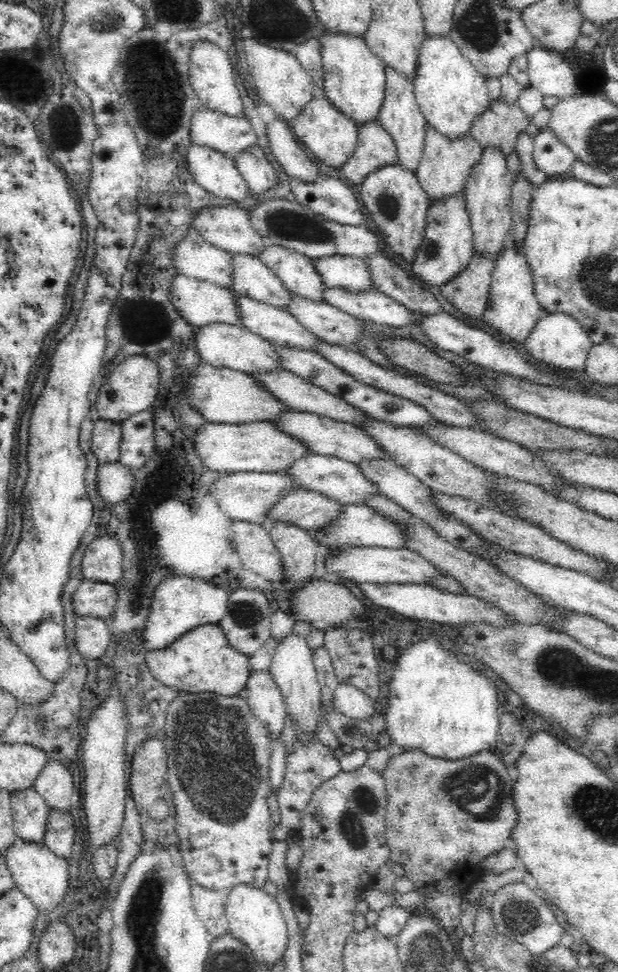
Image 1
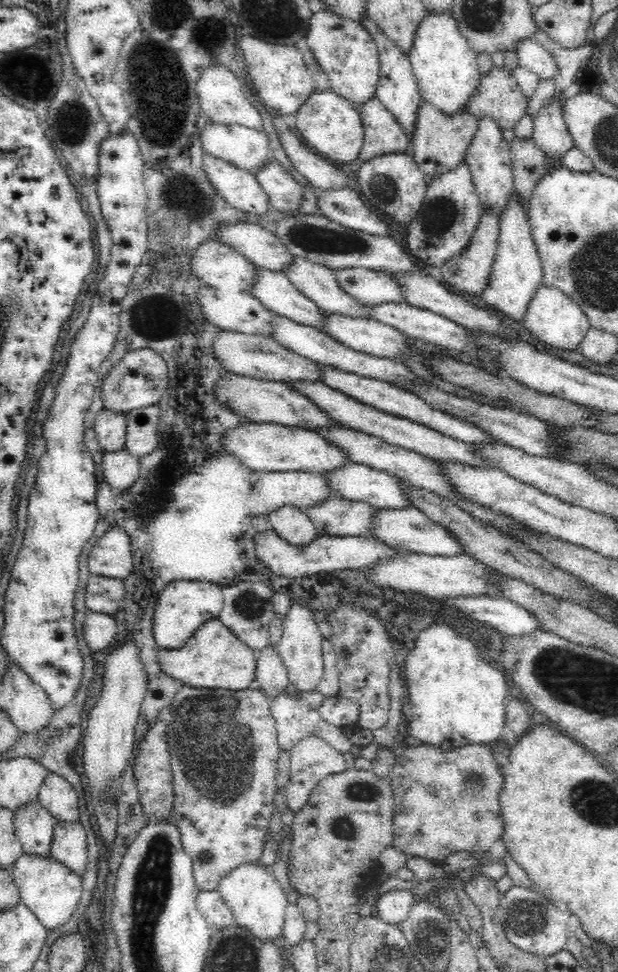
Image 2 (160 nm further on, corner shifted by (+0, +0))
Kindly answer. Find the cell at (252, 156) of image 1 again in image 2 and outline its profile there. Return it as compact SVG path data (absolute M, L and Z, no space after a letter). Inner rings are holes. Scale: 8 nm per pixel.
M272 156L252 174L264 191L270 207L281 213L294 212L302 202L302 187Z

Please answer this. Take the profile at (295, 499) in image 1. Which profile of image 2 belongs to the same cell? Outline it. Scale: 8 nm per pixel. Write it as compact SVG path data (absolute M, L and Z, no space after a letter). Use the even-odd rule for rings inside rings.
M334 496L300 508L314 525L318 535L368 535L369 518L376 508L364 502Z

